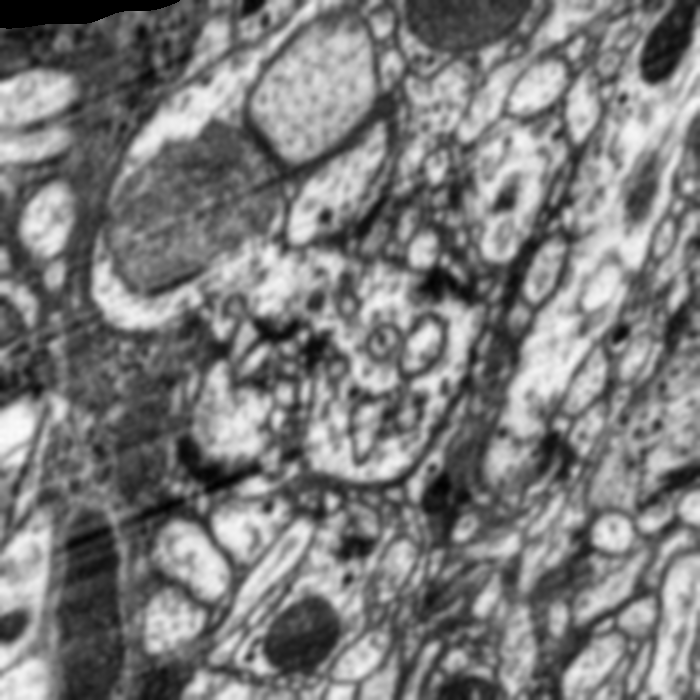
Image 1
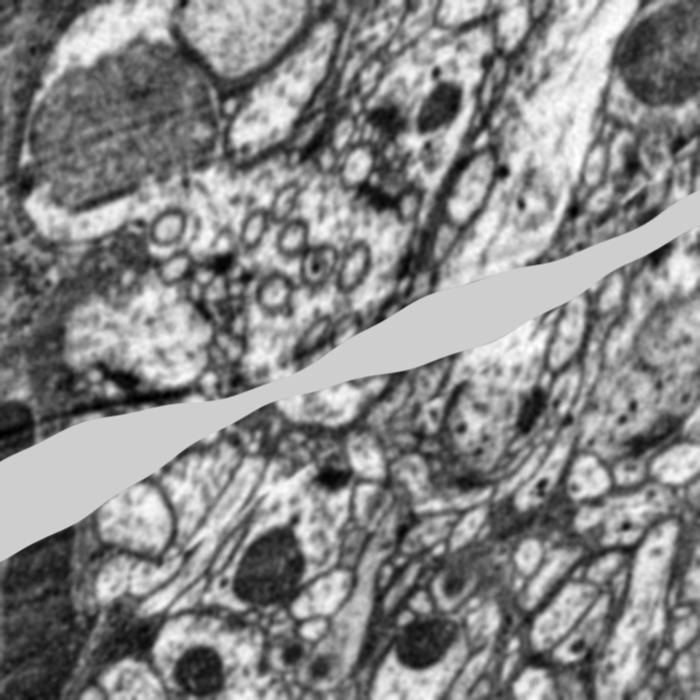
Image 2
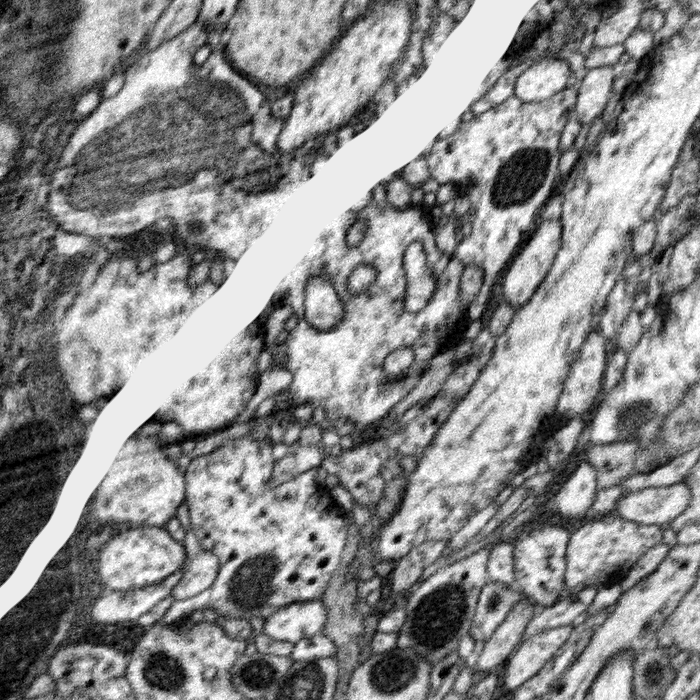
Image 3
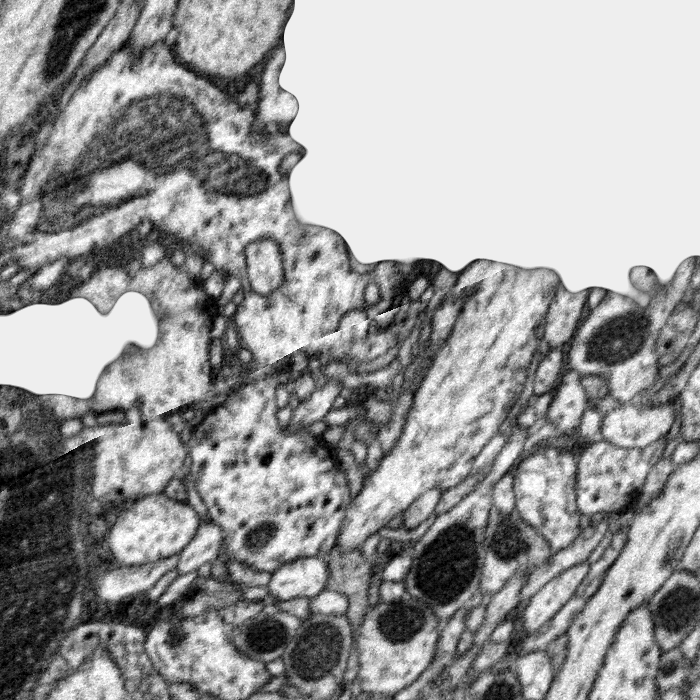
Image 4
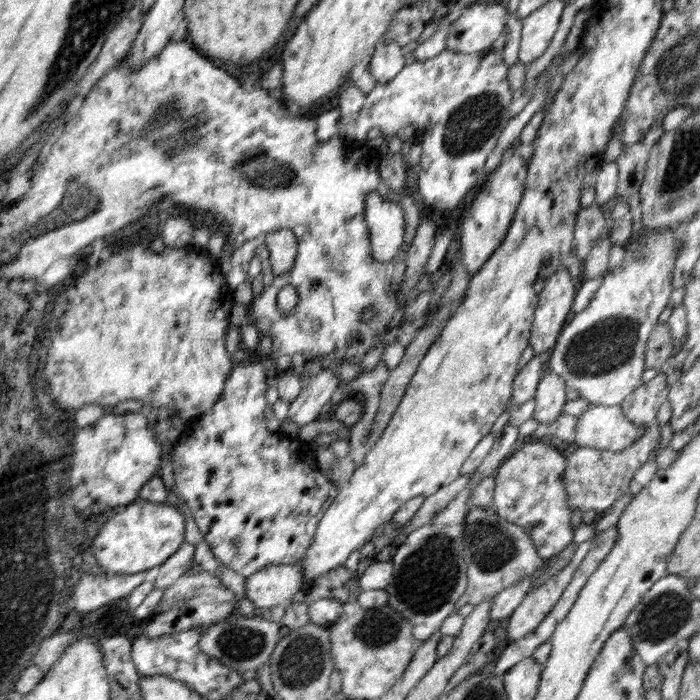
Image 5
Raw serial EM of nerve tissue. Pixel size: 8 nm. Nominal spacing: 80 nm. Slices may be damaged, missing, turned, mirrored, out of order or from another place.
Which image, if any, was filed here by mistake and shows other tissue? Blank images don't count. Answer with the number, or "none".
none

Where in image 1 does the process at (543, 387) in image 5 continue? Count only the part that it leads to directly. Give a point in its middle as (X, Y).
(611, 532)

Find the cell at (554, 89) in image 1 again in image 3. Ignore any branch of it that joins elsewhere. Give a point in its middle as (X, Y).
(546, 79)

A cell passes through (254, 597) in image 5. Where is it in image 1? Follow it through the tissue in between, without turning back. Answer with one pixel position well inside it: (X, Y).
(365, 657)

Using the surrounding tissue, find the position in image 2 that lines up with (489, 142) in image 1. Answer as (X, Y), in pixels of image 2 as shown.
(420, 57)

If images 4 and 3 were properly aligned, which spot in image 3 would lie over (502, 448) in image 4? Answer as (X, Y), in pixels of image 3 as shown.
(504, 508)

